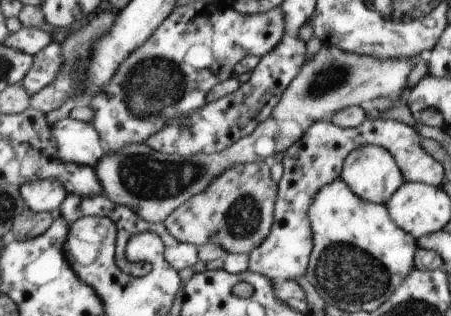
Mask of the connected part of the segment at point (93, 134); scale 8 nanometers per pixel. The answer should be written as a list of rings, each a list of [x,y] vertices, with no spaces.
[[[66,117],[51,126],[57,152],[61,160],[90,166],[94,169],[97,161],[104,155],[100,134],[90,123]]]

